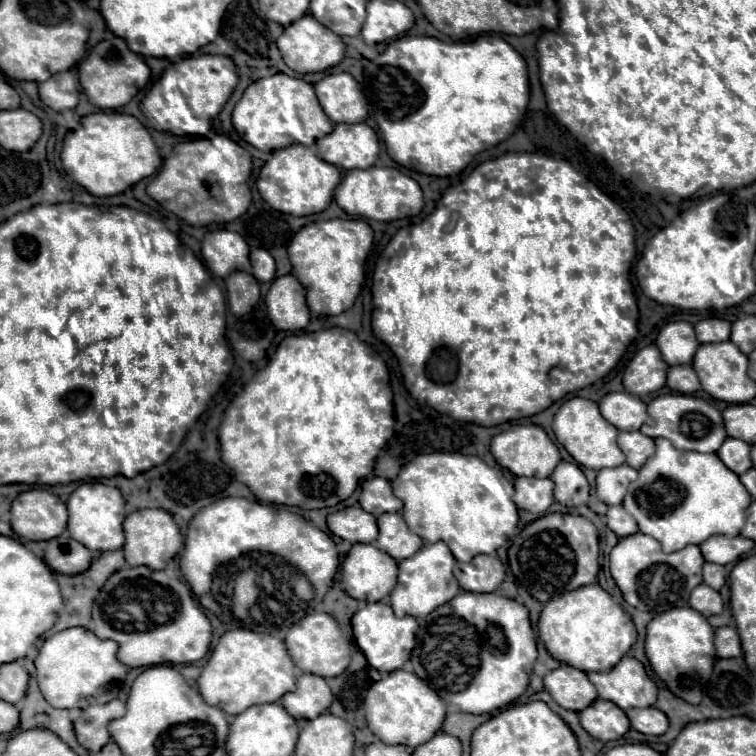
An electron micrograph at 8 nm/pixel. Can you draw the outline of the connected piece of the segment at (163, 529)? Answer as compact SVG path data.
M141 509L131 513L123 523L123 531L125 531L123 555L131 567L145 565L151 571L161 571L179 553L183 545L183 535L177 523L173 521L171 513L165 509Z

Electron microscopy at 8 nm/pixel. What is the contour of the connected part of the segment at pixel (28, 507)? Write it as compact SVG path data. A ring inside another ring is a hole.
M43 489L19 493L11 507L13 531L29 541L59 537L67 527L67 507L61 499Z

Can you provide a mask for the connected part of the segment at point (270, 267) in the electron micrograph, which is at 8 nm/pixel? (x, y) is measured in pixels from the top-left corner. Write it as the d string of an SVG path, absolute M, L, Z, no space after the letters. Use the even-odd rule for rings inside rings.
M253 249L251 251L251 265L253 265L253 275L257 281L267 283L275 279L275 259L269 255L265 249Z

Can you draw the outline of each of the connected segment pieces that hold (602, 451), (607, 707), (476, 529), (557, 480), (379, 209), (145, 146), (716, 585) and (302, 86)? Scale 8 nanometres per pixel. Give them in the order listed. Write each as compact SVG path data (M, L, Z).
M571 397L565 401L553 421L553 433L557 441L571 453L571 457L587 467L587 469L605 469L605 467L617 467L625 463L625 455L617 445L617 427L613 427L609 421L605 421L599 413L597 403L583 399L583 397Z
M595 699L585 711L579 713L579 719L585 731L599 741L615 741L631 729L627 715L615 703L605 699Z
M459 452L431 453L417 455L412 461L401 467L397 479L393 481L393 493L403 501L403 517L409 529L419 535L425 543L443 541L451 549L457 561L469 563L475 555L487 553L493 555L503 547L518 529L518 508L511 499L511 485L499 469L489 467L483 459L475 455L463 455Z
M561 461L555 467L551 479L555 483L555 501L559 501L561 505L565 505L569 509L575 509L575 507L587 503L591 487L589 487L587 477L579 469L579 465Z
M369 167L347 171L335 191L335 201L345 213L375 221L395 221L403 217L413 217L419 215L419 211L423 209L423 193L419 183L393 167Z
M117 111L85 115L81 119L81 127L77 131L67 133L61 151L61 161L69 179L85 187L95 197L119 195L141 179L151 177L163 163L153 137L141 125L141 121L133 115Z
M705 563L703 565L703 581L713 587L715 591L719 591L725 585L725 567L717 565L717 563Z
M285 73L251 83L233 109L233 125L249 145L261 151L273 151L293 143L315 145L321 135L333 131L333 123L317 103L313 85Z

